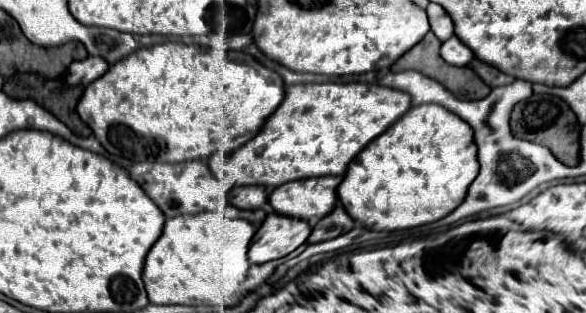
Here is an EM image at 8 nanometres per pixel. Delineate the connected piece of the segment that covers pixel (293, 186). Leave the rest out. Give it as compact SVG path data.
M311 177L291 181L271 191L269 205L281 215L315 223L335 207L339 183L341 177Z

